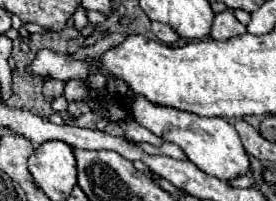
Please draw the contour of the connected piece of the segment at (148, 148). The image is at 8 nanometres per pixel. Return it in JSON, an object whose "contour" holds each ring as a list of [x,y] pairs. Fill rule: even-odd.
{"contour":[[[163,142],[159,148],[157,146],[151,146],[151,144],[139,144],[139,146],[145,152],[151,152],[151,154],[165,154],[165,156],[171,156],[175,160],[185,160],[187,158],[185,152],[177,144],[173,144],[173,142]]]}

